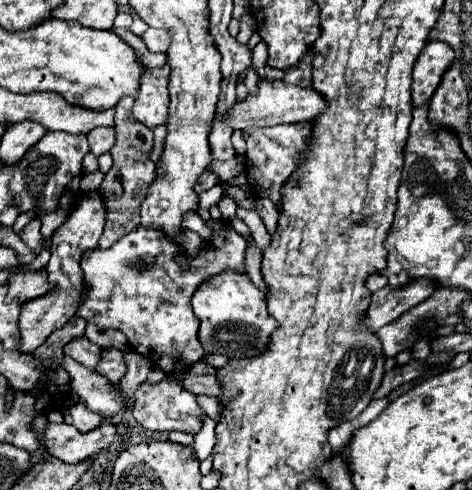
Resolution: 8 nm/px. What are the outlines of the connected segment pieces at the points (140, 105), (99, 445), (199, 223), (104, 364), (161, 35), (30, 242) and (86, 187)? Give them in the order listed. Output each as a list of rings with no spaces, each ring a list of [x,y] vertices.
[[[166,64],[148,68],[148,72],[142,74],[132,116],[148,128],[156,128],[168,120],[168,76],[170,68]]]
[[[102,420],[92,432],[78,432],[70,424],[46,424],[44,434],[40,436],[42,446],[52,458],[58,458],[66,464],[78,464],[86,458],[92,458],[106,450],[112,444],[116,426],[110,420]]]
[[[190,211],[183,215],[183,226],[198,233],[203,240],[208,240],[212,236],[212,231],[196,211]]]
[[[104,348],[96,370],[98,370],[102,376],[106,376],[112,384],[118,382],[118,380],[122,380],[124,372],[126,372],[122,352],[120,352],[118,348]]]
[[[148,28],[144,34],[142,34],[142,40],[146,44],[146,48],[150,52],[164,52],[168,46],[170,46],[170,36],[168,32],[162,32],[162,30],[154,30],[154,28]]]
[[[34,218],[34,220],[32,220],[28,226],[24,226],[22,232],[20,232],[20,238],[24,240],[24,244],[26,244],[28,248],[32,248],[34,252],[38,252],[40,248],[48,248],[48,246],[50,246],[50,240],[48,240],[48,238],[42,238],[40,226],[42,226],[40,218]]]
[[[99,170],[94,173],[84,174],[80,183],[80,188],[84,192],[97,190],[104,179],[104,174]]]

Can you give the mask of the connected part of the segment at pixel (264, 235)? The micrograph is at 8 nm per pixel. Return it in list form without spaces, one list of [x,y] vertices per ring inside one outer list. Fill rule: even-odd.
[[[240,208],[240,210],[238,210],[238,218],[242,218],[242,220],[248,224],[256,246],[260,246],[260,250],[264,250],[266,244],[270,244],[270,234],[268,234],[266,226],[262,224],[260,216],[258,216],[254,210],[242,210],[242,208]]]

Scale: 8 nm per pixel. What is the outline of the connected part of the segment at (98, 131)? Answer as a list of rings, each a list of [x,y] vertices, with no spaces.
[[[94,128],[94,132],[88,134],[88,144],[94,156],[108,152],[114,144],[114,128]]]

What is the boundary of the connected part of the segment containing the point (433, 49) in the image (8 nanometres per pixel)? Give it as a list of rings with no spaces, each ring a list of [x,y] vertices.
[[[434,40],[424,46],[420,52],[414,72],[412,72],[412,102],[420,106],[432,98],[436,92],[444,72],[450,68],[454,60],[454,52],[446,42]]]

